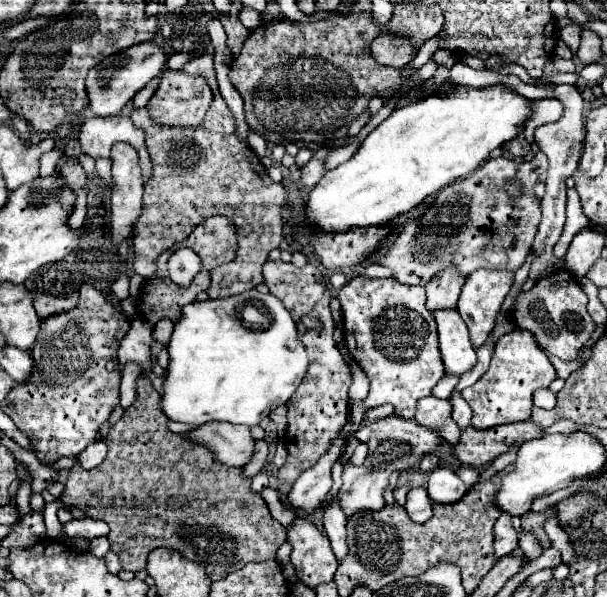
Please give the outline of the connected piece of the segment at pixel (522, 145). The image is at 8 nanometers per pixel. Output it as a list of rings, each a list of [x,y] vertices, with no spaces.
[[[521,130],[521,132],[519,132],[519,136],[515,136],[513,140],[509,140],[507,144],[503,144],[503,146],[501,146],[501,150],[503,150],[503,152],[507,152],[507,154],[511,154],[511,156],[515,156],[515,158],[523,158],[523,156],[531,150],[531,146],[529,146],[529,142],[525,140],[523,130]]]

